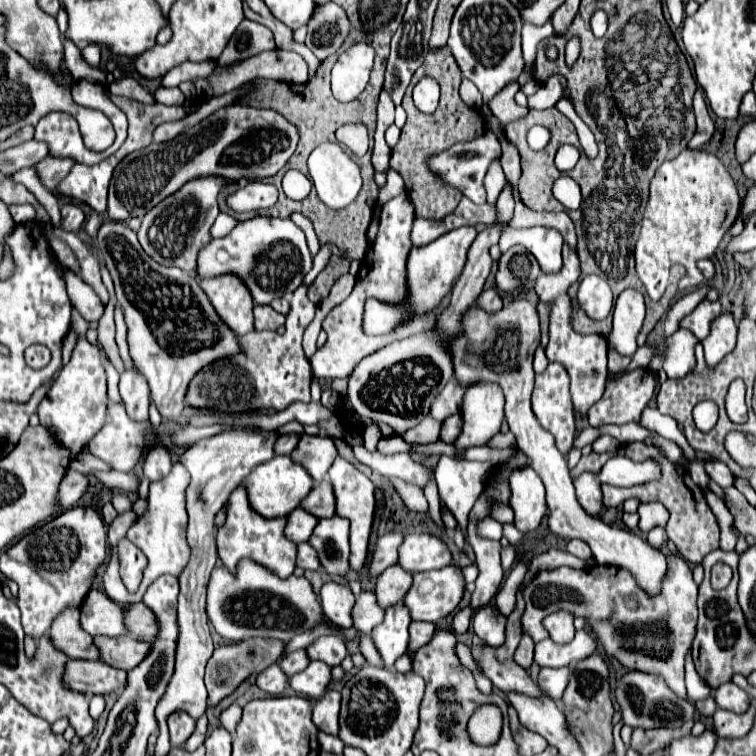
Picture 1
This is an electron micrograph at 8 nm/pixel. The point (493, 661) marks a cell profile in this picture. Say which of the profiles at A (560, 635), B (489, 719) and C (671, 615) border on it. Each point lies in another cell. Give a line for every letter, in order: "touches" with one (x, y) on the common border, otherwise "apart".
A: apart
B: apart
C: touches (523, 610)

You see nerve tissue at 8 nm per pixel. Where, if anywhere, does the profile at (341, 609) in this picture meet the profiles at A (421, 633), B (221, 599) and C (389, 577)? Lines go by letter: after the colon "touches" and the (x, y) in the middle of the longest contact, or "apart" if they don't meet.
A: apart
B: touches (331, 620)
C: apart

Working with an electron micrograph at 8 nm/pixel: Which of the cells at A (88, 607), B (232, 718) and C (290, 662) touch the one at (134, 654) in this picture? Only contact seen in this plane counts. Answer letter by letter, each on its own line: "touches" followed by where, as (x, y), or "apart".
A: touches (109, 636)
B: apart
C: apart

